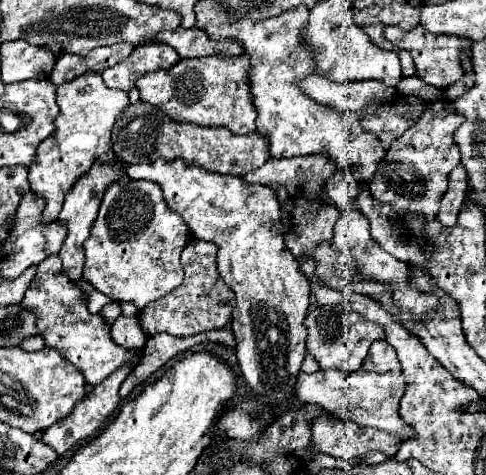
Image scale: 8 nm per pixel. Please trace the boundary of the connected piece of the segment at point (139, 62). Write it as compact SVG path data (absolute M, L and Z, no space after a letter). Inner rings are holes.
M148 42L144 46L138 46L124 62L106 68L102 72L102 80L108 88L118 90L132 90L136 86L136 80L148 72L156 70L168 70L180 60L176 50L164 42Z

